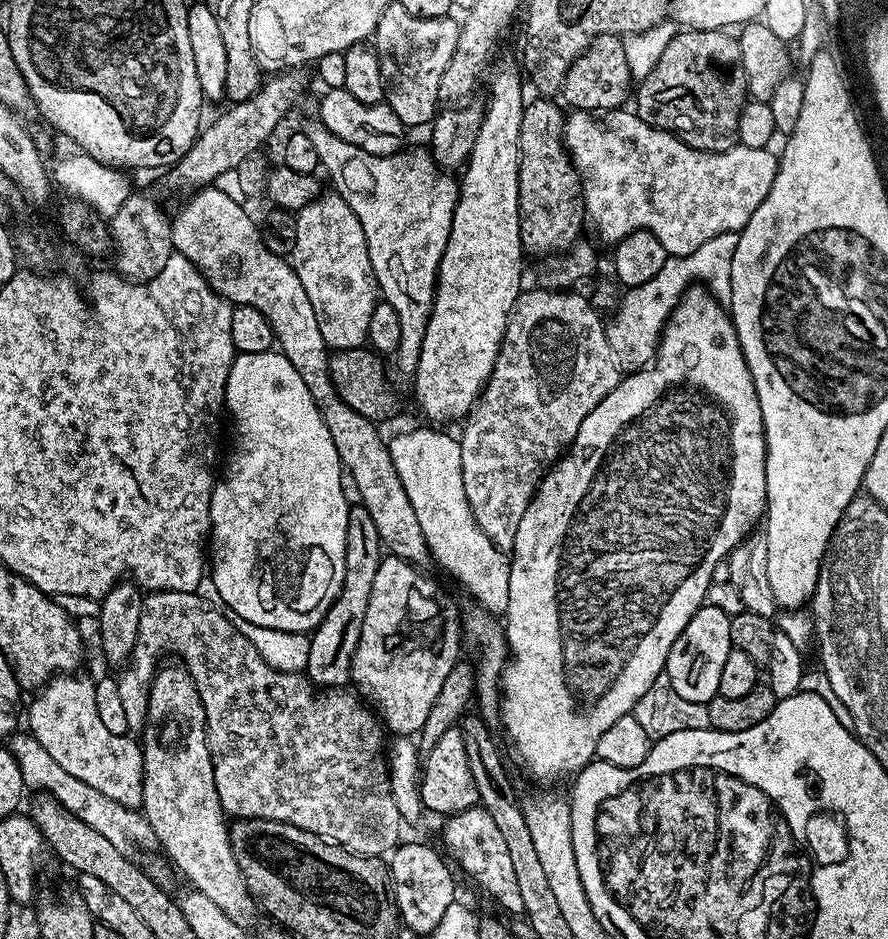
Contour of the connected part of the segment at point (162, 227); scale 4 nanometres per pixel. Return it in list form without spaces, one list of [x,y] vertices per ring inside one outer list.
[[[132,192],[123,200],[122,207],[109,219],[109,233],[116,248],[115,271],[136,283],[144,283],[157,277],[175,253],[172,221],[157,200],[148,194]]]

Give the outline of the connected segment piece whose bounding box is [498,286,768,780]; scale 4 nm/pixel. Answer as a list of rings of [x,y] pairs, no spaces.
[[[693,286],[680,297],[680,301],[676,303],[676,308],[668,316],[667,324],[664,325],[664,335],[660,337],[660,347],[656,350],[656,359],[647,368],[625,375],[620,384],[614,386],[614,390],[610,390],[610,394],[606,394],[606,398],[602,398],[602,402],[598,402],[598,406],[594,406],[594,410],[590,410],[590,414],[586,414],[586,422],[582,422],[578,434],[572,439],[571,445],[564,455],[548,469],[548,473],[540,481],[540,487],[532,496],[530,506],[526,506],[526,514],[522,514],[522,522],[518,522],[518,534],[514,538],[514,546],[510,553],[512,569],[510,570],[510,598],[508,599],[508,611],[506,613],[506,619],[508,619],[508,624],[506,620],[506,635],[510,659],[504,666],[502,699],[498,720],[499,723],[504,723],[504,732],[508,735],[513,750],[520,755],[521,762],[532,771],[532,776],[536,780],[556,780],[559,776],[566,775],[567,772],[569,774],[581,772],[587,764],[592,763],[596,755],[598,738],[602,738],[602,734],[606,734],[606,729],[614,726],[614,722],[618,722],[618,718],[629,715],[633,708],[636,707],[639,699],[650,690],[650,686],[654,684],[654,680],[658,678],[660,672],[665,671],[668,652],[672,648],[672,644],[678,638],[678,634],[682,634],[682,630],[686,630],[686,622],[690,622],[690,618],[694,618],[694,614],[705,603],[707,590],[713,584],[714,566],[718,566],[718,562],[727,560],[731,552],[753,531],[756,519],[759,516],[761,519],[765,515],[768,502],[768,495],[766,494],[766,454],[768,451],[766,450],[766,438],[764,437],[764,419],[762,418],[762,410],[758,406],[758,394],[754,390],[754,378],[746,366],[746,358],[740,349],[736,327],[732,325],[729,309],[725,305],[723,308],[720,304],[723,303],[703,286]]]

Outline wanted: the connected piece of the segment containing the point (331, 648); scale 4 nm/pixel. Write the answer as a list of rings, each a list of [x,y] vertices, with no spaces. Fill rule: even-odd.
[[[356,502],[349,507],[346,522],[346,572],[342,590],[322,618],[322,622],[310,633],[310,658],[306,675],[320,690],[340,690],[352,679],[352,659],[362,634],[362,618],[366,618],[366,606],[370,606],[370,589],[374,586],[374,574],[382,559],[382,545],[378,526],[364,505]]]

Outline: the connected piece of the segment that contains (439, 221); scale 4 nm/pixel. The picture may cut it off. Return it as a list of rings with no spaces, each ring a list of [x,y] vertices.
[[[312,118],[300,130],[314,145],[321,169],[328,171],[332,179],[335,195],[341,196],[354,210],[358,222],[362,222],[362,234],[366,234],[366,246],[370,254],[370,266],[376,275],[376,286],[383,303],[394,306],[398,314],[398,346],[394,353],[396,376],[400,380],[415,377],[418,358],[422,350],[422,338],[426,338],[426,326],[432,313],[432,303],[436,297],[436,275],[450,238],[450,226],[454,222],[456,203],[460,198],[460,186],[457,177],[441,174],[437,164],[427,149],[414,148],[410,152],[398,151],[390,156],[372,155],[353,143],[338,138],[332,131],[326,130],[320,121]]]

